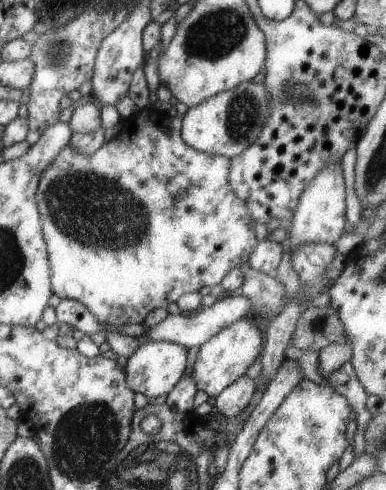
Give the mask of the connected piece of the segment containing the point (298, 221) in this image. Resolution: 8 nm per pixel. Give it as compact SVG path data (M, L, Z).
M328 164L322 168L305 186L304 192L298 198L298 206L293 214L292 230L290 230L290 250L298 250L310 242L336 244L346 226L346 185L344 184L344 170L340 164Z

